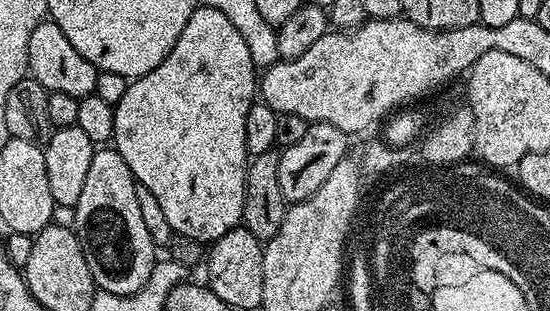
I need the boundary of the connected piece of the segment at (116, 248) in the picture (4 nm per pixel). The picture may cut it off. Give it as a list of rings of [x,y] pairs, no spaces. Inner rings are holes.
[[[105,145],[94,150],[83,194],[72,208],[71,223],[81,242],[83,257],[87,257],[87,269],[91,269],[94,284],[107,293],[130,295],[143,289],[147,277],[151,277],[155,244],[139,210],[138,186],[131,169],[127,169],[127,161],[112,146]]]

